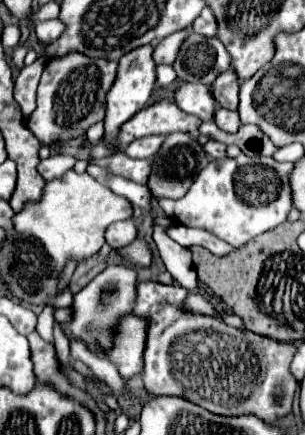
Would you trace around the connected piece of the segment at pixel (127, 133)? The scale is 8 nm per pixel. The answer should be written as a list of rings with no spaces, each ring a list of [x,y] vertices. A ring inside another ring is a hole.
[[[158,101],[150,107],[144,107],[144,111],[138,111],[132,121],[124,123],[118,135],[118,143],[122,149],[132,143],[134,139],[146,137],[146,135],[168,135],[174,131],[196,135],[200,127],[200,119],[192,115],[184,115],[174,103],[170,101]]]

